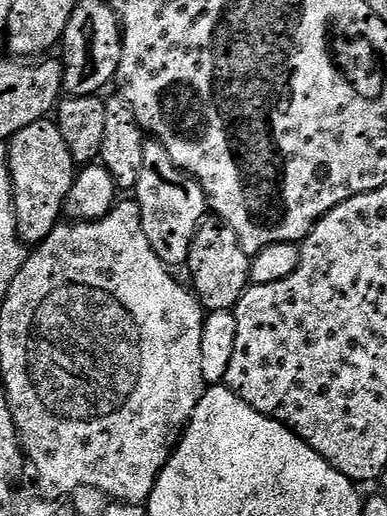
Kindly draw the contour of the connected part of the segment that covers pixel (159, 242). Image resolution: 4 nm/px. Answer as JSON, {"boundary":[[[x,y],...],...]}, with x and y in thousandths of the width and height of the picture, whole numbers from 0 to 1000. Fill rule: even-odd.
{"boundary":[[[388,271],[372,287],[372,320],[362,324],[362,349],[341,376],[362,403],[372,457],[382,457],[393,488],[432,516],[468,517],[486,504],[512,436],[537,415],[532,376],[512,351],[460,324],[419,281]]]}

